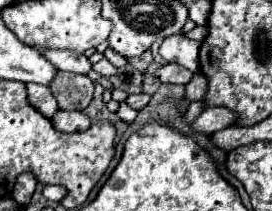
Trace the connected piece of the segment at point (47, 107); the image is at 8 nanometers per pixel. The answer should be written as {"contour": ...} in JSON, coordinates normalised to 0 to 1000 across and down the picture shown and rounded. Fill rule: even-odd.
{"contour":[[[103,393],[96,403],[96,431],[103,431],[103,469],[110,488],[125,498],[132,526],[147,526],[154,545],[169,555],[191,555],[206,526],[213,526],[213,498],[206,498],[206,469],[191,460],[176,403],[140,403],[140,393]]]}

